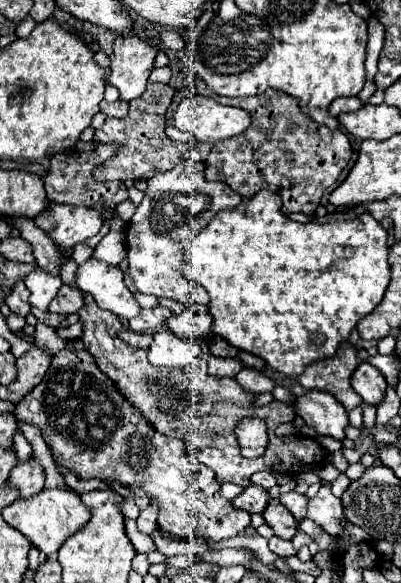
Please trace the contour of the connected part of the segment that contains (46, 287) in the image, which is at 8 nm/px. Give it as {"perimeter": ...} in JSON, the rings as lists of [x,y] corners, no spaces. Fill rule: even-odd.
{"perimeter":[[[38,266],[24,278],[24,284],[30,290],[30,304],[40,310],[48,310],[50,300],[56,296],[56,292],[62,286],[60,276],[54,276]]]}

